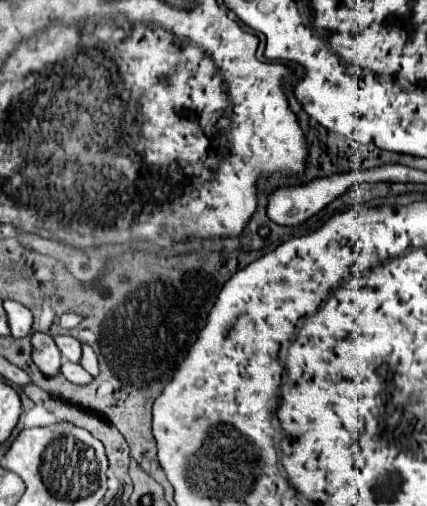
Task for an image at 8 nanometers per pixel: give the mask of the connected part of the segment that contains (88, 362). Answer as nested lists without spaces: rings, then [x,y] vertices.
[[[83,345],[83,357],[81,357],[81,365],[85,371],[89,371],[93,377],[99,375],[99,363],[97,363],[97,355],[93,353],[93,349],[89,345]]]

